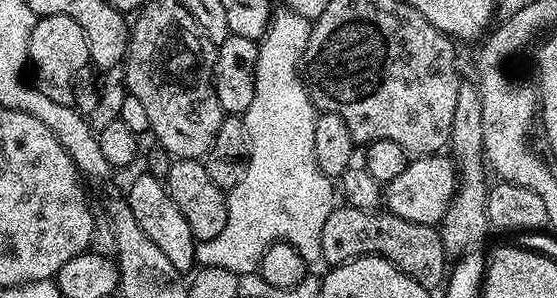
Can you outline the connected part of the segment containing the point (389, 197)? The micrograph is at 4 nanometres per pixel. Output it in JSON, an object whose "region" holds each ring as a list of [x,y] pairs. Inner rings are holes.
{"region":[[[434,152],[414,157],[395,180],[387,183],[383,190],[383,202],[388,213],[424,226],[437,226],[445,219],[447,208],[459,189],[459,170],[452,157],[444,158],[443,155]]]}

